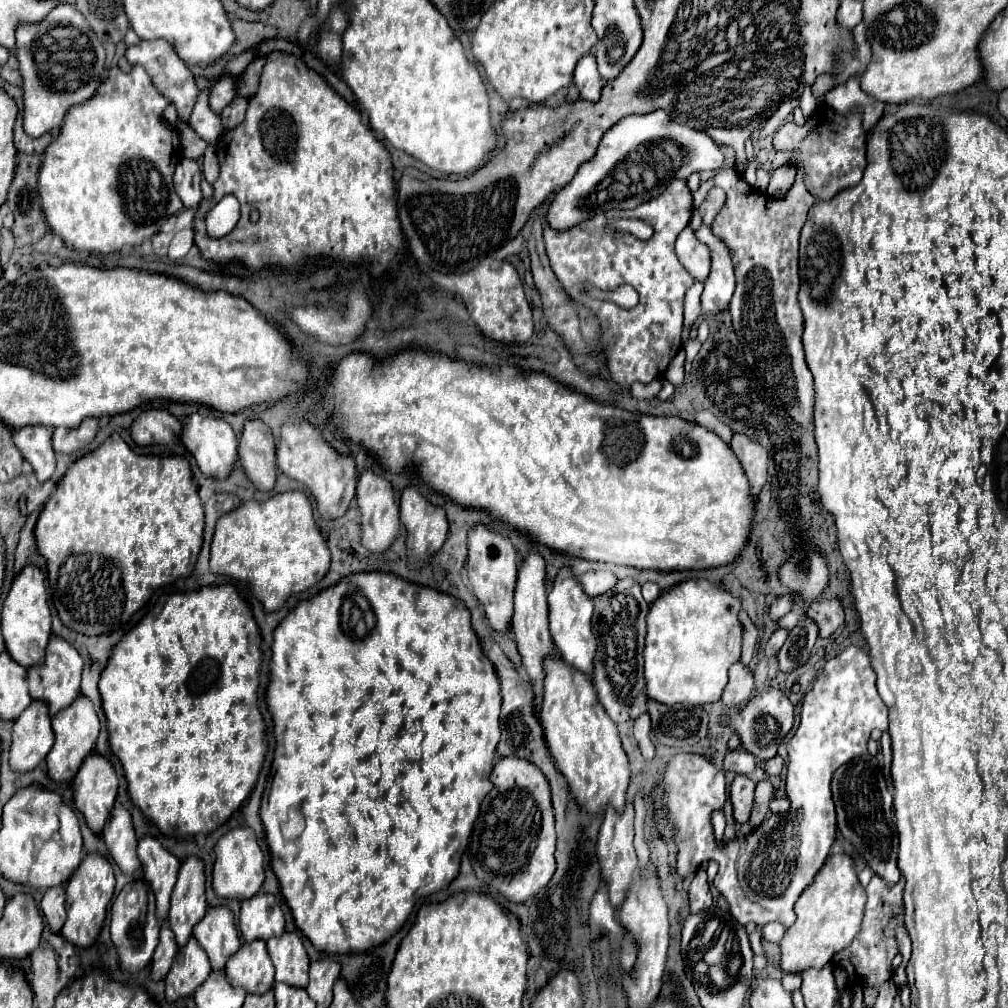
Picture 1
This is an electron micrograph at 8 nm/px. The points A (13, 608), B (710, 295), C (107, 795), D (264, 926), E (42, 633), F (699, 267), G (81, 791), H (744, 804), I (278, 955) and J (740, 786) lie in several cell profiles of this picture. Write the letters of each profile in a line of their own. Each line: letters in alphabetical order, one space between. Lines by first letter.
A E
B
C G
D
F
H J
I

